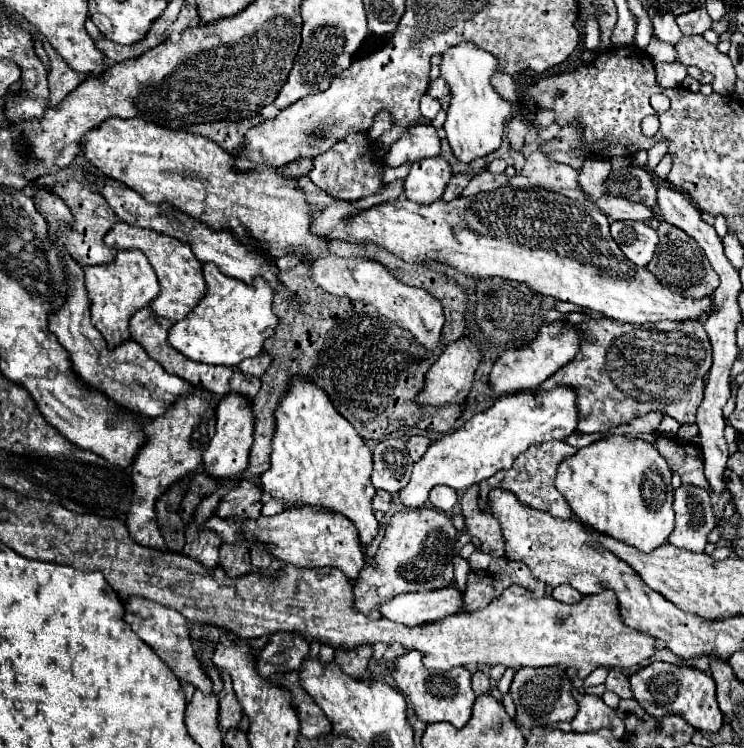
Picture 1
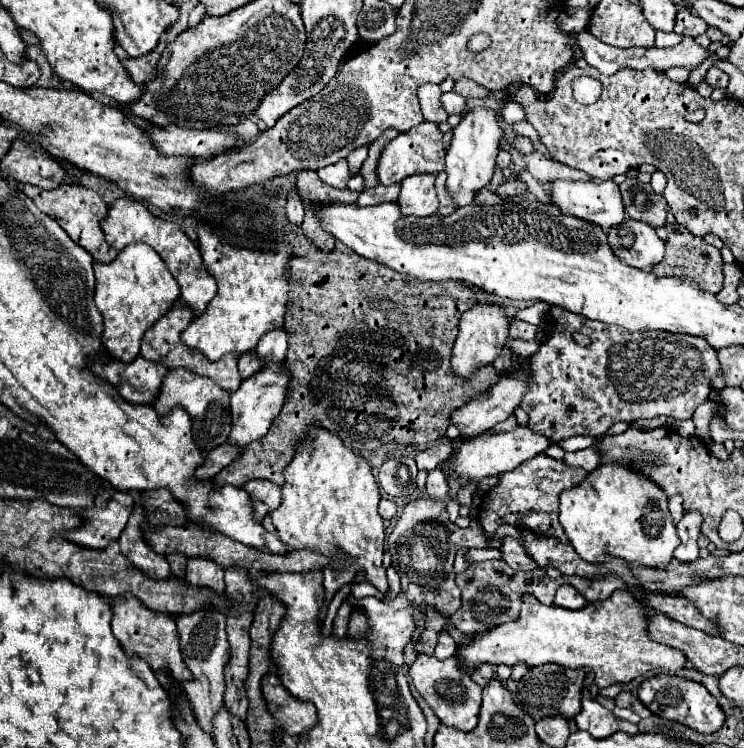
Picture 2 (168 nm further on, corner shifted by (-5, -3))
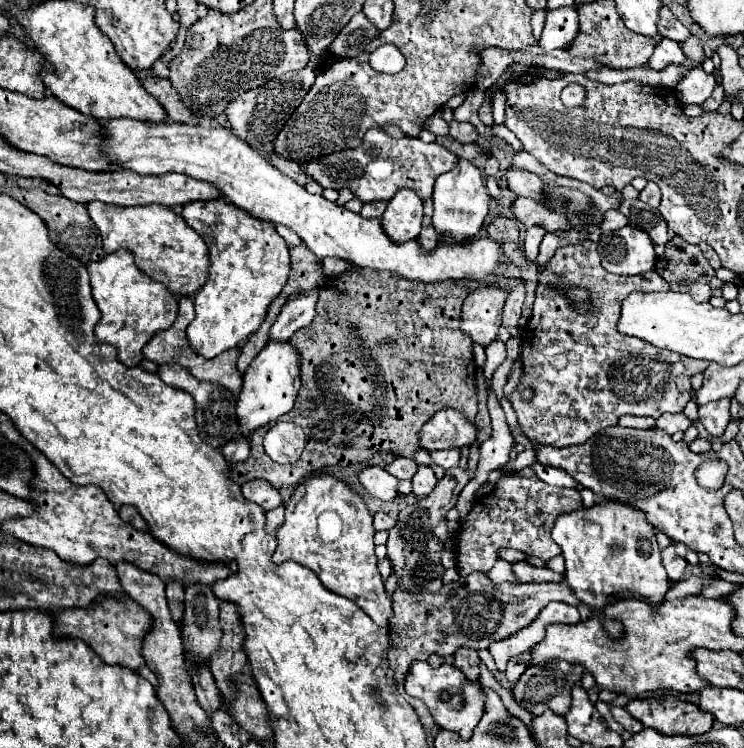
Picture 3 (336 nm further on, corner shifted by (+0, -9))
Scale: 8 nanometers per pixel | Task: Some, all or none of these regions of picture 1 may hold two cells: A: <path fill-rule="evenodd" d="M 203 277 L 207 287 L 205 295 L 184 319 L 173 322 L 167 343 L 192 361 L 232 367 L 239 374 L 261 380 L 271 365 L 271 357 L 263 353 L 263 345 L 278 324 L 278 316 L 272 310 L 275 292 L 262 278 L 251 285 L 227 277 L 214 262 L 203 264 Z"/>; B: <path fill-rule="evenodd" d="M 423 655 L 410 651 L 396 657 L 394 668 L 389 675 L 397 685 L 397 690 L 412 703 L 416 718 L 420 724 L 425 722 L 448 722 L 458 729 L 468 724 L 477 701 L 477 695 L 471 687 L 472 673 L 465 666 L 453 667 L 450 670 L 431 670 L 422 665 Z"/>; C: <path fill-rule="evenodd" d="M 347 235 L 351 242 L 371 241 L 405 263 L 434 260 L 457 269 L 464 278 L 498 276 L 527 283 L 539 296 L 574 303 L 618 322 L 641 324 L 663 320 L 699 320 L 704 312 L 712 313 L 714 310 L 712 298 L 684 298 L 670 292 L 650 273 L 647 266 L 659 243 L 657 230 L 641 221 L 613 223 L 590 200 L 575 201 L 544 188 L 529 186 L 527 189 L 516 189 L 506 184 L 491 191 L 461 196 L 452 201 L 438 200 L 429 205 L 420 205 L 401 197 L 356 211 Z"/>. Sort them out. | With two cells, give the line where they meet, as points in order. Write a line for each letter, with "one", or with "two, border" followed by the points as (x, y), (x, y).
A: two, border (262, 351), (256, 357), (244, 358), (236, 368)
B: one
C: two, border (611, 222), (609, 224), (609, 231), (619, 249), (632, 262), (646, 268)

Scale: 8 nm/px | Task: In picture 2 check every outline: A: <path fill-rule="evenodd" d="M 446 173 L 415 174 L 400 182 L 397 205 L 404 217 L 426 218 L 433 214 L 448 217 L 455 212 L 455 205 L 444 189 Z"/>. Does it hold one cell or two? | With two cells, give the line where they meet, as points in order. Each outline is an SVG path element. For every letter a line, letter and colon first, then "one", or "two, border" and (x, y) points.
A: two, border (436, 175), (433, 183), (438, 202), (436, 213)

